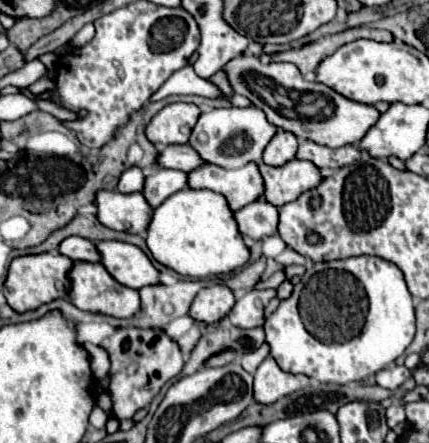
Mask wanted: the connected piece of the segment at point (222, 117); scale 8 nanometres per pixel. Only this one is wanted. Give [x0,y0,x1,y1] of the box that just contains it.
[190,106,278,168]

